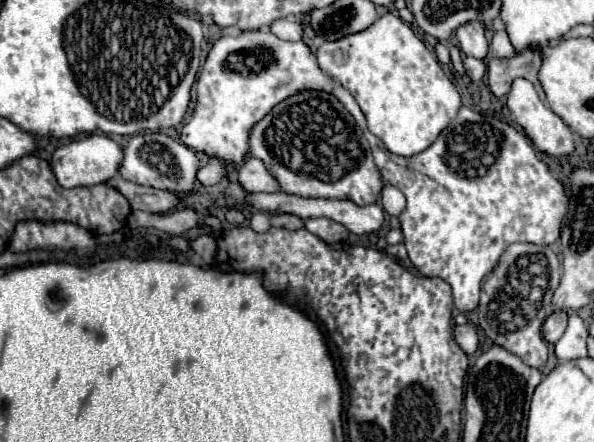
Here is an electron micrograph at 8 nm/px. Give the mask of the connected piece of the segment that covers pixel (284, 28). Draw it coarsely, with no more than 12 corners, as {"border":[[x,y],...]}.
{"border":[[277,19],[271,31],[279,39],[301,41],[301,25]]}

